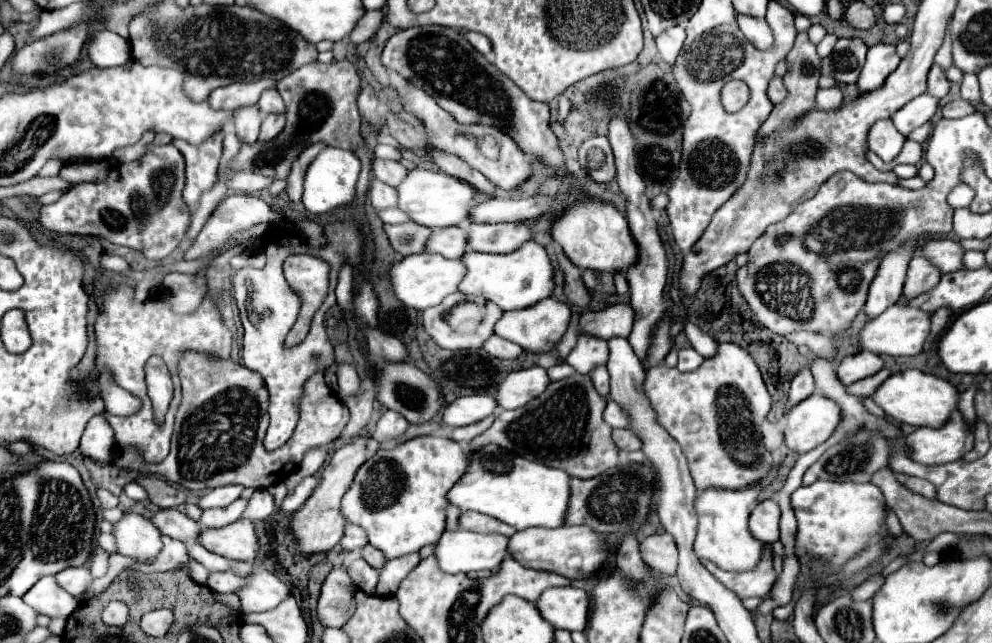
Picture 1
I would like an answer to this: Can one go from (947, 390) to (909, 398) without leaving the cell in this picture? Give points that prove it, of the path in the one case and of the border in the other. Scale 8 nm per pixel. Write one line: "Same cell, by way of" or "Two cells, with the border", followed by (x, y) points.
Same cell, by way of (930, 397)

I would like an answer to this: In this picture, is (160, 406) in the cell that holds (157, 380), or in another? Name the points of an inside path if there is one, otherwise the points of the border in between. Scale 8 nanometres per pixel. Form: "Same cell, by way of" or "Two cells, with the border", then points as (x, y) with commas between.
Same cell, by way of (160, 393)

